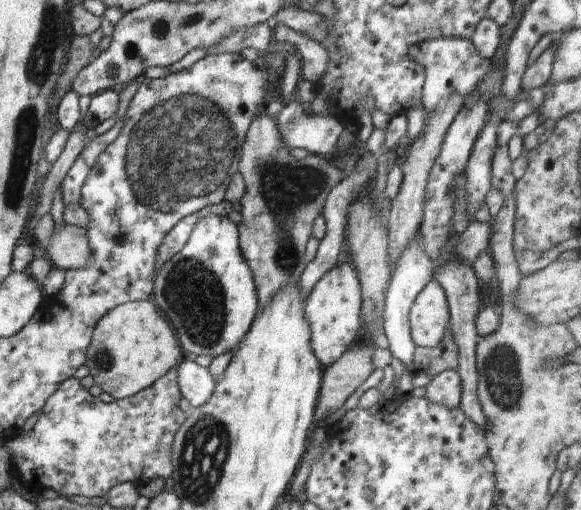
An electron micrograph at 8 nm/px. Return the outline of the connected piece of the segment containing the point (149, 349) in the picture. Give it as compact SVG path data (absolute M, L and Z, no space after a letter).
M152 299L128 301L114 307L97 322L86 351L85 365L94 379L94 385L118 400L152 386L183 360L183 354L171 324Z

